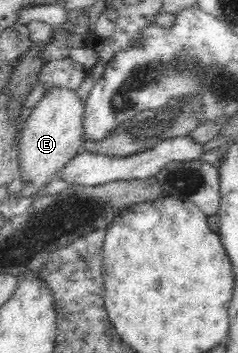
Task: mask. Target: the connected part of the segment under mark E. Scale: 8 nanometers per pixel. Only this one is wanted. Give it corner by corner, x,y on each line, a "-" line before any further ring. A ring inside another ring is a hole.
51,87
35,104
23,123
20,135
20,178
26,185
21,188
19,197
29,198
37,189
55,179
55,173
73,155
83,152
85,99
77,94
77,89

